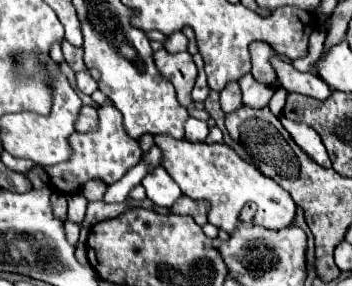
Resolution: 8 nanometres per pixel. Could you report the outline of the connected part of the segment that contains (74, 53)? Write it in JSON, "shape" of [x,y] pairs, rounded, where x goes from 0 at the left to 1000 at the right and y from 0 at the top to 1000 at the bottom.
{"shape":[[[182,136],[173,150],[173,171],[185,213],[213,255],[247,245],[236,213],[236,164],[213,164]]]}

